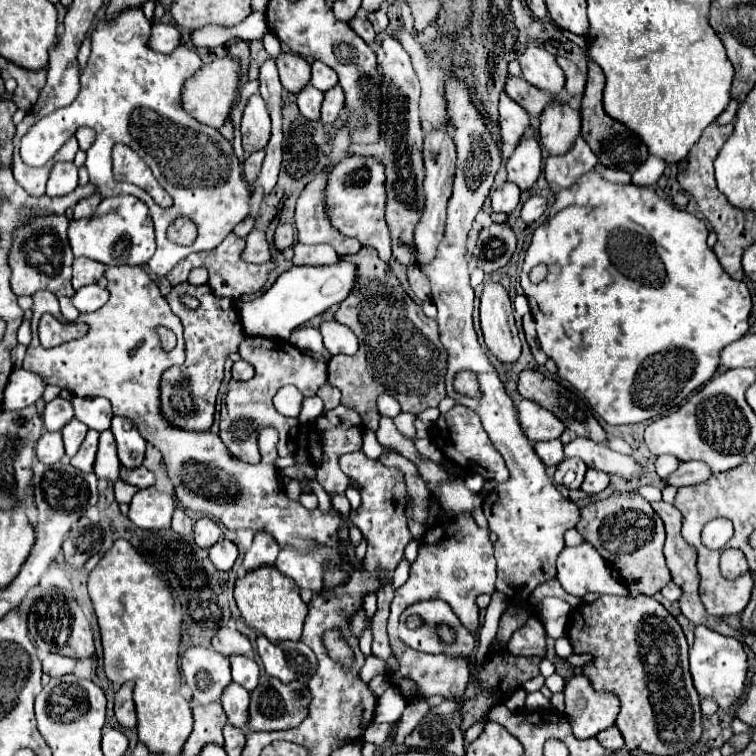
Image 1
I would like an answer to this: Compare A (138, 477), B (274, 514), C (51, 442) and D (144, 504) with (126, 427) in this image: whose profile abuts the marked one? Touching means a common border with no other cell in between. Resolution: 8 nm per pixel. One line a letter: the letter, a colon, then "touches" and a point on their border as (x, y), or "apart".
A: touches (130, 468)
B: touches (135, 425)
C: apart
D: apart

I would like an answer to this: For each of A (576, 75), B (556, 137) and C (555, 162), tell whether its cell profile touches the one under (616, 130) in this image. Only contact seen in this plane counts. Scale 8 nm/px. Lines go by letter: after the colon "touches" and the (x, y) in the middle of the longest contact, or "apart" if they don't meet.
A: touches (585, 83)
B: touches (580, 124)
C: touches (590, 148)

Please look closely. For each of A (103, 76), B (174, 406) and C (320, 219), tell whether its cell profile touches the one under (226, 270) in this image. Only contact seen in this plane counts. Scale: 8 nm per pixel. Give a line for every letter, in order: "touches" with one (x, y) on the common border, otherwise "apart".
A: touches (199, 251)
B: touches (217, 295)
C: apart

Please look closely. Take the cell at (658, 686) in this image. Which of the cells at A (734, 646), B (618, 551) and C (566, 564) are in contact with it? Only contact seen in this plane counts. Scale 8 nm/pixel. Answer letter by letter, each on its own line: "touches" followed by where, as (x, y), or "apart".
A: touches (690, 674)
B: touches (641, 595)
C: touches (614, 594)

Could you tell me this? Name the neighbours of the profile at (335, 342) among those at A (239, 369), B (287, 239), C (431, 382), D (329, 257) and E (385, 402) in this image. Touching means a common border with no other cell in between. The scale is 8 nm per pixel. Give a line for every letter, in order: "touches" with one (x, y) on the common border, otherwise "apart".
A: apart
B: apart
C: touches (353, 334)
D: apart
E: apart

